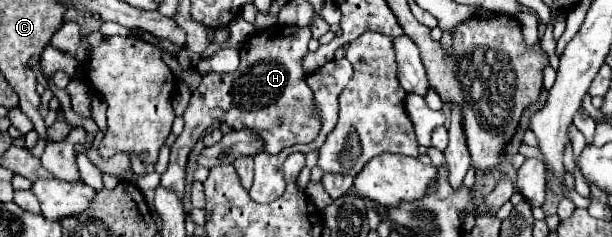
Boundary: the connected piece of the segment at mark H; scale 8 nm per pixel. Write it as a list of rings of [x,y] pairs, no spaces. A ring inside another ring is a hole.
[[[276,25],[264,31],[256,31],[240,47],[240,65],[234,73],[208,73],[202,77],[196,93],[192,95],[188,109],[184,111],[184,131],[172,145],[168,171],[162,175],[160,185],[174,191],[180,201],[184,199],[186,163],[192,147],[214,123],[230,123],[232,129],[254,129],[266,141],[266,153],[280,153],[284,147],[296,143],[310,143],[318,131],[320,121],[310,115],[314,95],[306,85],[302,59],[308,53],[310,27]]]

